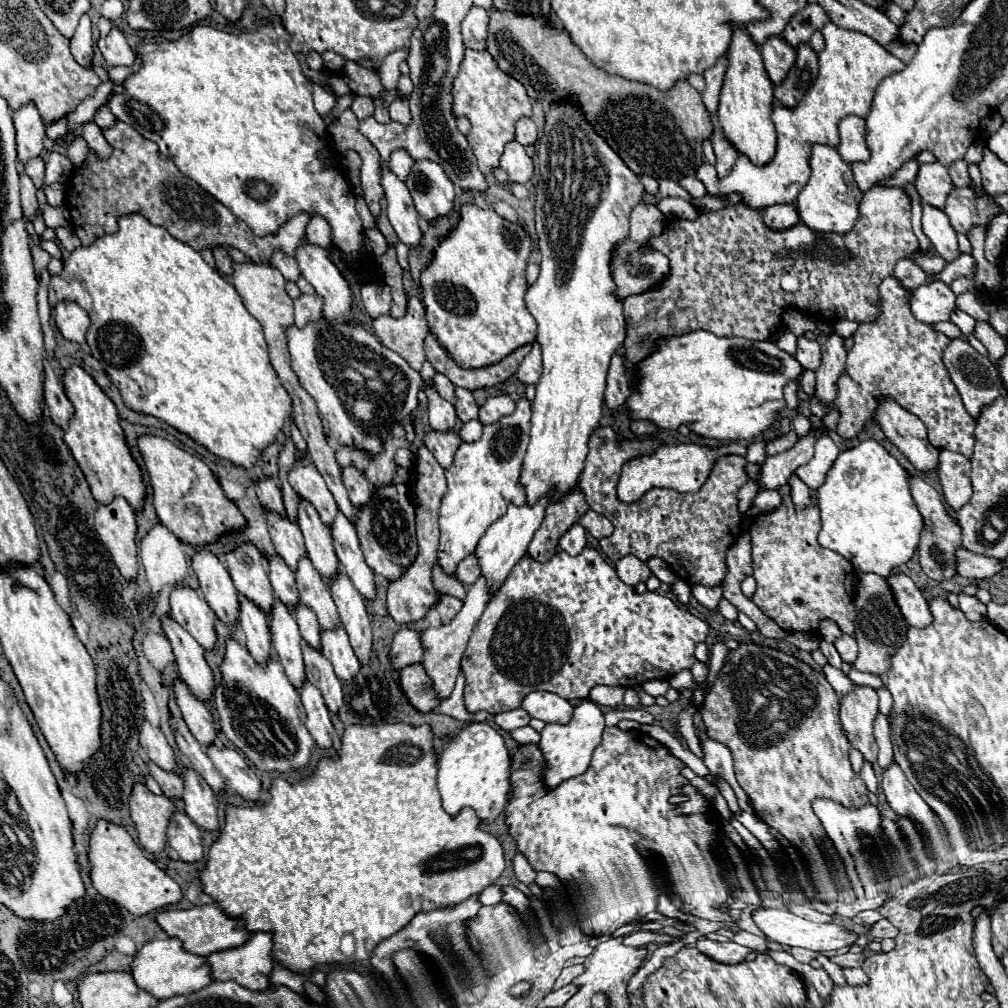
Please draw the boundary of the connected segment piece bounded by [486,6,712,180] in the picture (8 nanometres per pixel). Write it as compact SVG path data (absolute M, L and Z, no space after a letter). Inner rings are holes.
M492 6L488 16L490 16L490 22L488 22L486 46L488 46L488 52L494 56L494 60L498 62L498 66L504 72L508 72L512 78L516 78L526 88L532 100L540 100L548 104L570 102L578 106L584 118L594 126L594 130L608 142L608 146L622 158L622 162L634 174L646 174L656 180L662 180L662 178L678 180L682 176L694 174L696 168L704 162L702 140L712 134L712 122L702 104L700 94L686 80L678 80L674 88L666 92L650 92L650 86L646 84L600 72L572 44L568 34L562 28L552 26L544 14L538 14L538 16L516 14L516 12L498 10Z

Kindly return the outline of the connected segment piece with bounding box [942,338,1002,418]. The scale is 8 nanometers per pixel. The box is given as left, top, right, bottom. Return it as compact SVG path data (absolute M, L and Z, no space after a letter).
M952 338L944 350L942 360L944 360L944 364L950 372L950 378L956 386L956 390L960 392L962 402L964 402L964 406L972 418L976 418L980 414L980 408L984 404L990 404L992 400L996 400L996 396L1000 396L1002 384L1000 384L1000 376L996 372L996 366L986 356L978 354L966 338Z

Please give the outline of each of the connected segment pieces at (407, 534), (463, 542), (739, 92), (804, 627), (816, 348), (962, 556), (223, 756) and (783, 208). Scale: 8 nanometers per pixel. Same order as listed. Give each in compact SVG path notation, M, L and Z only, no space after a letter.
M388 484L376 488L370 502L360 506L356 512L356 532L360 538L360 546L368 566L384 576L386 580L396 580L416 558L416 532L414 532L414 504L410 500L410 492L404 484Z
M522 398L510 416L500 418L496 424L484 426L480 440L470 444L460 444L456 450L452 466L446 470L448 492L440 504L440 548L438 564L446 574L456 574L458 564L470 556L484 536L488 526L492 526L510 504L524 506L524 488L518 484L522 458L528 446L530 432L530 402Z
M732 26L732 42L728 48L728 70L720 92L718 120L730 144L738 152L744 152L754 164L768 164L768 160L772 160L776 152L776 130L770 120L772 102L774 102L772 82L768 80L768 74L764 70L758 44L750 38L750 34L744 28Z
M786 500L778 510L772 510L768 514L760 514L754 524L750 526L750 542L752 542L752 566L754 566L754 578L758 582L756 594L752 596L752 602L768 616L772 618L782 630L786 632L808 632L818 634L818 620L830 618L834 620L842 632L854 634L854 584L856 584L856 572L844 556L826 550L818 544L816 536L820 532L820 514L816 506L810 506L802 512L796 512L792 506L792 500Z
M798 336L798 352L796 360L806 370L816 370L820 366L820 344L814 340L808 340L804 336Z
M966 548L956 550L956 574L958 576L984 580L984 578L992 578L1002 568L1004 568L1004 562L1000 560L988 560L988 556L976 556L968 552Z
M210 744L206 748L208 758L214 762L220 776L226 784L246 800L258 800L260 796L260 780L248 766L246 758L232 748L224 748L222 744Z
M774 204L762 212L762 220L770 230L788 230L800 222L792 204Z

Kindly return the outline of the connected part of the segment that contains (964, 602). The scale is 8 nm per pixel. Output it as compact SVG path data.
M964 593L958 595L959 608L966 614L970 621L976 621L987 613L987 607L981 603L975 596L969 596Z

